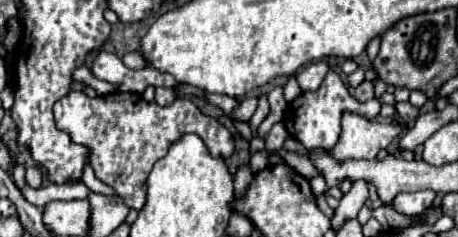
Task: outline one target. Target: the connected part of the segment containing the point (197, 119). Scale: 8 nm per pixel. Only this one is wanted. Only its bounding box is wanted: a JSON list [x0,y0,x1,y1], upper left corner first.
[54,92,234,210]

